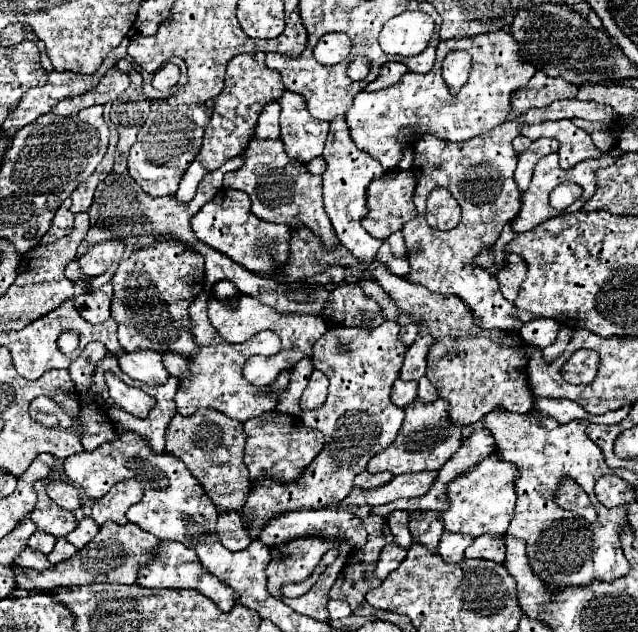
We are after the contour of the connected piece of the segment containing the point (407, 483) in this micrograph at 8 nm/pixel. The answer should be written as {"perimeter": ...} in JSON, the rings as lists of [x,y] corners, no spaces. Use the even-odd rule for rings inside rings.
{"perimeter":[[[418,472],[418,474],[400,474],[394,476],[388,484],[378,488],[352,488],[352,492],[338,502],[338,510],[346,510],[348,506],[378,506],[386,502],[394,502],[398,498],[414,498],[428,492],[430,484],[436,480],[436,472]]]}

